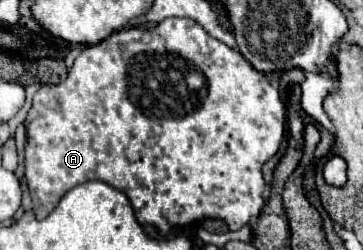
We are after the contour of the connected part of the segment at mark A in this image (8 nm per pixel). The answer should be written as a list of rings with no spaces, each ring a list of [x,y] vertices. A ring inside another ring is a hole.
[[[170,17],[162,23],[158,23],[154,29],[132,27],[132,29],[116,31],[108,39],[100,41],[98,45],[86,47],[76,57],[64,83],[42,85],[32,99],[32,107],[24,121],[26,131],[24,165],[26,165],[26,181],[28,181],[30,197],[34,201],[34,213],[38,219],[44,219],[58,205],[58,201],[64,197],[66,191],[70,191],[72,187],[86,183],[90,179],[100,179],[100,181],[112,185],[114,189],[126,193],[140,225],[146,225],[146,223],[156,225],[160,229],[160,233],[168,233],[174,225],[190,225],[190,223],[206,219],[206,217],[222,219],[230,231],[238,231],[252,217],[258,217],[264,207],[262,167],[280,149],[280,143],[284,137],[284,115],[286,115],[286,111],[280,101],[278,89],[270,83],[270,79],[266,75],[254,71],[250,67],[250,63],[236,49],[230,49],[228,45],[210,37],[196,21]]]

